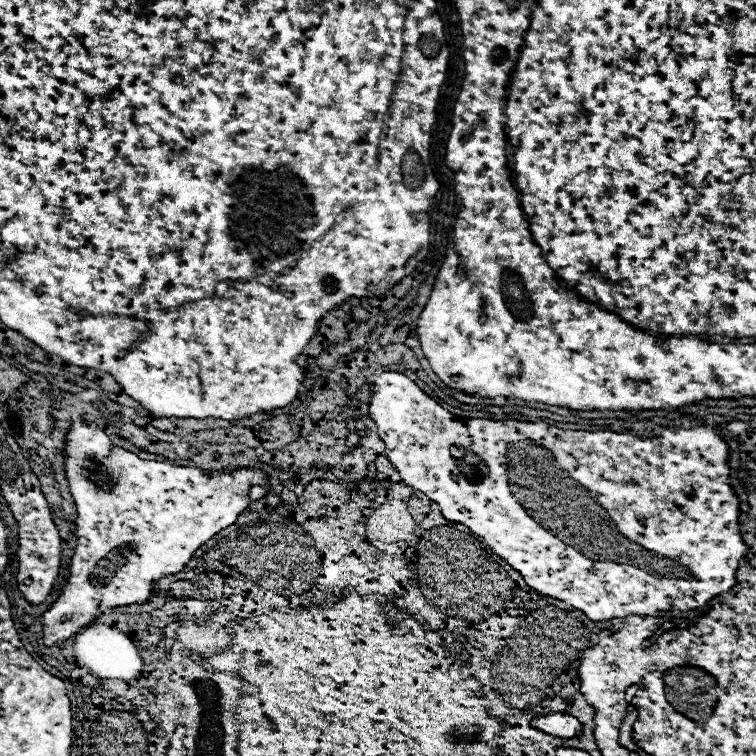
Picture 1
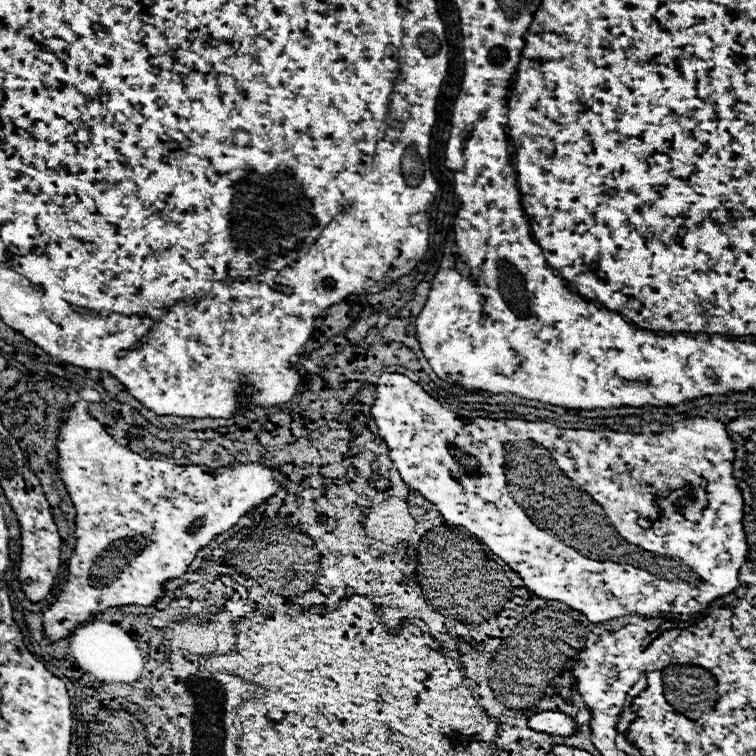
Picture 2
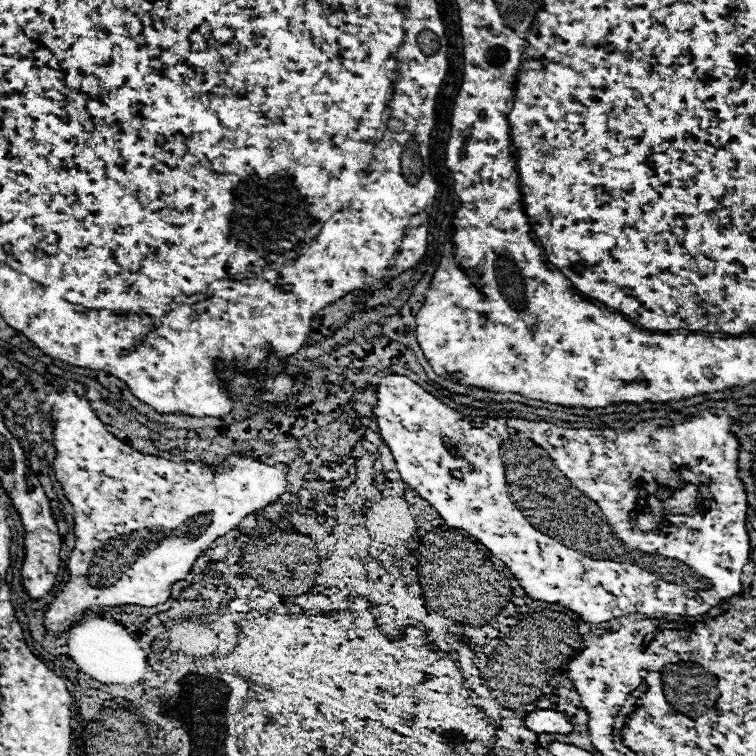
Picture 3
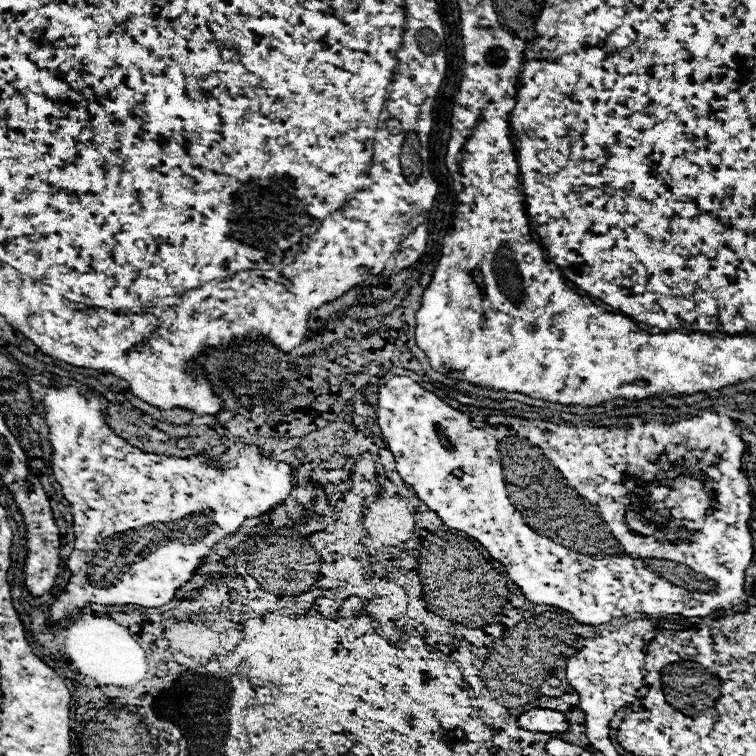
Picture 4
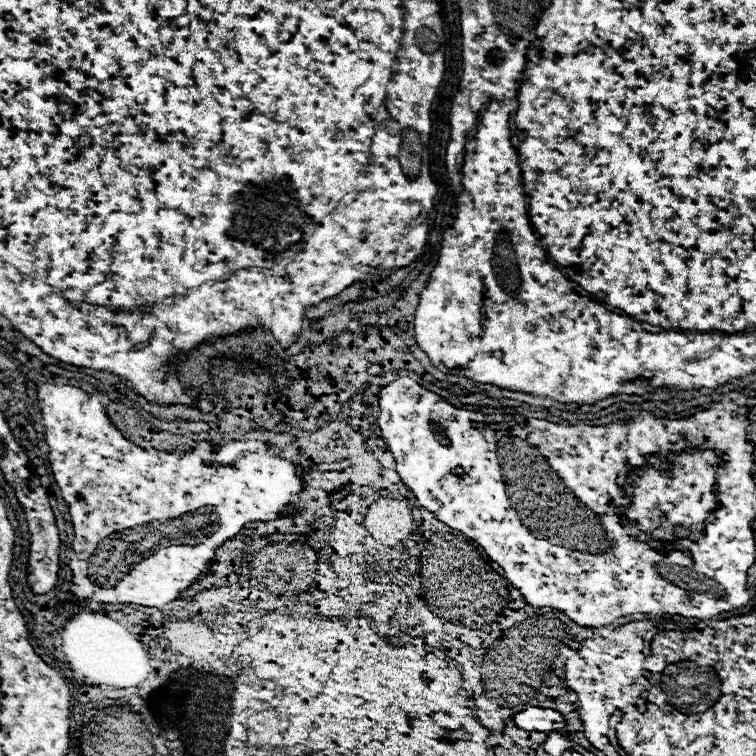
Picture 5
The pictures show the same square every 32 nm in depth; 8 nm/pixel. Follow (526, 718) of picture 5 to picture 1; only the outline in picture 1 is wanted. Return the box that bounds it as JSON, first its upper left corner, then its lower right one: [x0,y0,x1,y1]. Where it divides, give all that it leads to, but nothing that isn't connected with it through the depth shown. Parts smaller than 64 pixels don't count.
[532,714,582,738]

